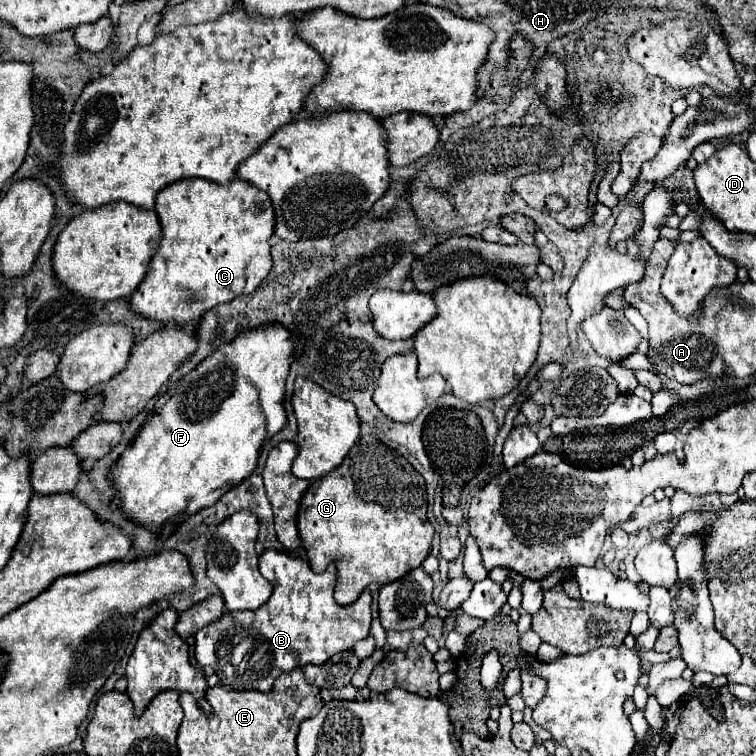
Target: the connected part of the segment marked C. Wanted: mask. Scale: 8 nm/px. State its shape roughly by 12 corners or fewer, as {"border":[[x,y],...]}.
{"border":[[157,194],[163,240],[133,312],[197,322],[271,270],[269,194]]}

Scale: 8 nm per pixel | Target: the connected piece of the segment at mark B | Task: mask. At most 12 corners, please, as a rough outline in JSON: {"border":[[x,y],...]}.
{"border":[[265,550],[257,610],[195,634],[219,684],[269,692],[369,636],[371,594],[339,606],[334,563]]}

